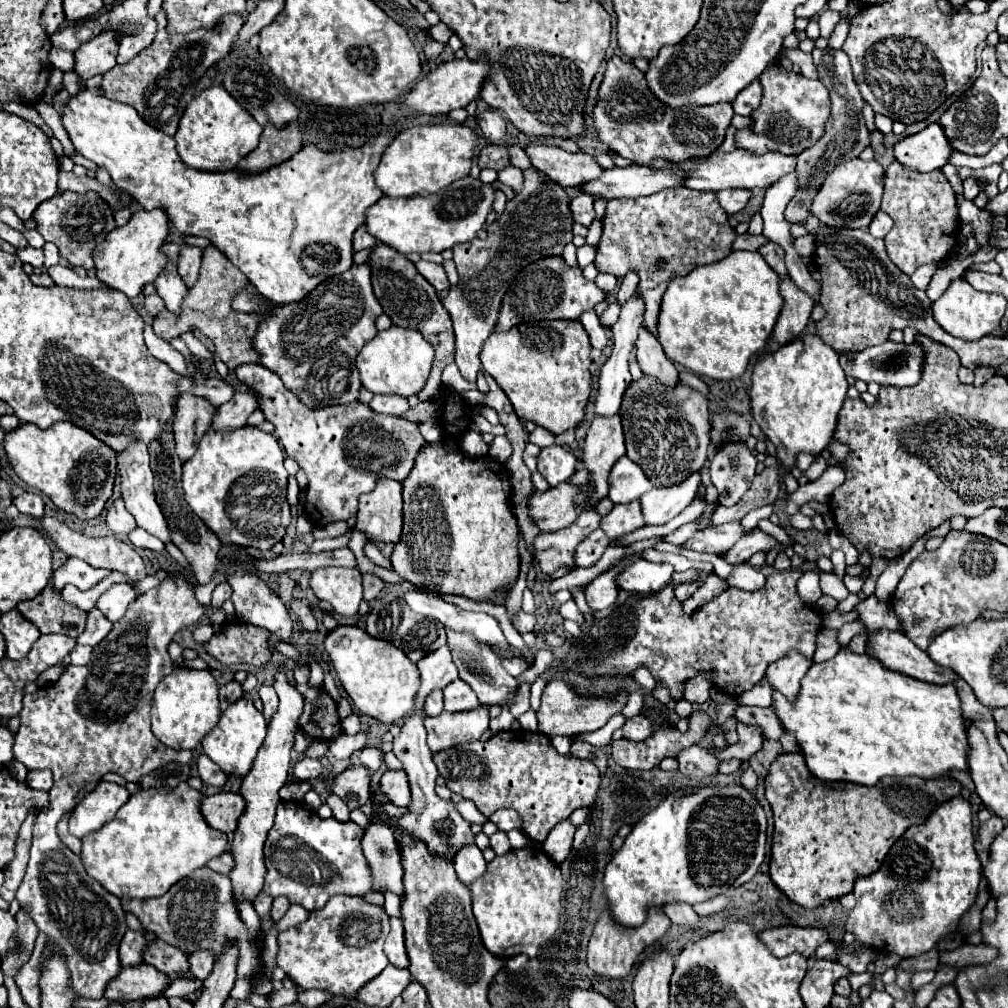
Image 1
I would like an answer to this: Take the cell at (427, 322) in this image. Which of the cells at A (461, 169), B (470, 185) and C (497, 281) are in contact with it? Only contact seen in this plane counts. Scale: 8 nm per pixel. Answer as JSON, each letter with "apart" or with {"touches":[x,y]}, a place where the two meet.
{"A":"apart","B":{"touches":[392,247]},"C":{"touches":[452,326]}}

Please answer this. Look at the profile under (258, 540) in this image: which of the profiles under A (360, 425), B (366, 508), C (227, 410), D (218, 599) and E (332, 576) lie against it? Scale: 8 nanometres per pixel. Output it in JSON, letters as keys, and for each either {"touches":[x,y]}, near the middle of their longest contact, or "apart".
{"A":{"touches":[280,444]},"B":"apart","C":{"touches":[227,431]},"D":"apart","E":"apart"}

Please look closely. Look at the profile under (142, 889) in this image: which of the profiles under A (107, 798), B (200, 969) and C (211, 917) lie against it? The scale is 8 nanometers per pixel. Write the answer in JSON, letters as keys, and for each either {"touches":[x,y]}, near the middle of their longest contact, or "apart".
{"A":{"touches":[108,822]},"B":"apart","C":{"touches":[168,889]}}

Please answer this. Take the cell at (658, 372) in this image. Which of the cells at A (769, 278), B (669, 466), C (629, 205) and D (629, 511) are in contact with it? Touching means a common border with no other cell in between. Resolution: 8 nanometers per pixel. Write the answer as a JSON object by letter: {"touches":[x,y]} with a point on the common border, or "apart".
{"A":{"touches":[663,350]},"B":{"touches":[660,382]},"C":{"touches":[648,329]},"D":"apart"}

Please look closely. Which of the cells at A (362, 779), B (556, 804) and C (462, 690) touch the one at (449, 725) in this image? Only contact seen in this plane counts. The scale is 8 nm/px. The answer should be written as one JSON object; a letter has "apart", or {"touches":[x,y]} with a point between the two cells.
{"A":"apart","B":{"touches":[456,745]},"C":{"touches":[462,711]}}

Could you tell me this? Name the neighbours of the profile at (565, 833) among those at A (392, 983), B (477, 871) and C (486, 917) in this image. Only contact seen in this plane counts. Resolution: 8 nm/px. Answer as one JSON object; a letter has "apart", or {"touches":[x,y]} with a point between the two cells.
{"A":"apart","B":"apart","C":{"touches":[549,857]}}

